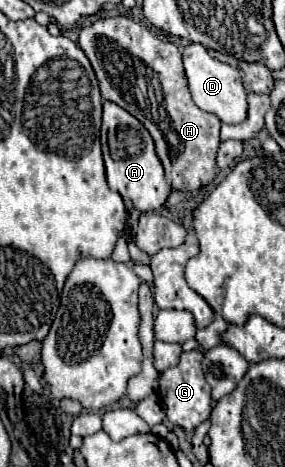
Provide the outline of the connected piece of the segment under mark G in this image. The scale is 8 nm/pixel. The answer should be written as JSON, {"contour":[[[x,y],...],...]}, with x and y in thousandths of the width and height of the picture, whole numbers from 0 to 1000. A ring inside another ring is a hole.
{"contour":[[[681,747],[667,756],[639,756],[625,782],[596,786],[589,794],[575,794],[561,803],[561,829],[554,829],[554,846],[561,859],[575,859],[575,880],[582,893],[604,910],[639,914],[653,923],[688,919],[695,910],[709,910],[744,880],[744,846],[737,846],[737,829],[716,812],[716,799],[702,794],[702,769],[709,769],[709,752]]]}

